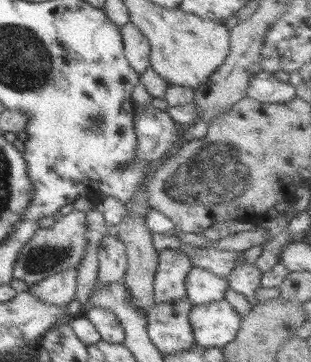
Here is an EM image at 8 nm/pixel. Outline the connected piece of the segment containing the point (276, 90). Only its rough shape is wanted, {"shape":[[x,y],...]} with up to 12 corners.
{"shape":[[261,71],[247,88],[257,103],[288,103],[295,88]]}

